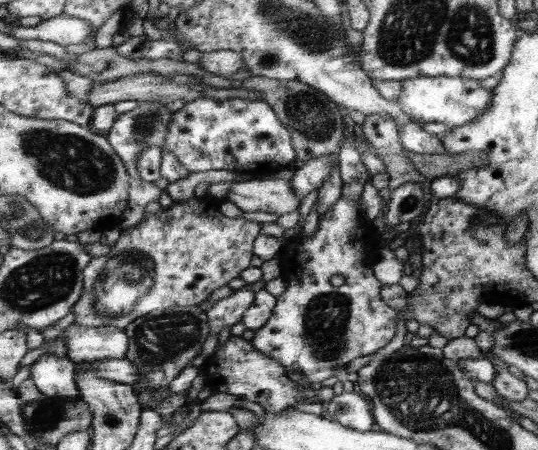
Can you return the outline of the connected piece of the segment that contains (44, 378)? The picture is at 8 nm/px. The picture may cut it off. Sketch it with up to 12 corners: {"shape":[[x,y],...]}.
{"shape":[[50,352],[29,377],[44,395],[80,398],[75,363]]}

